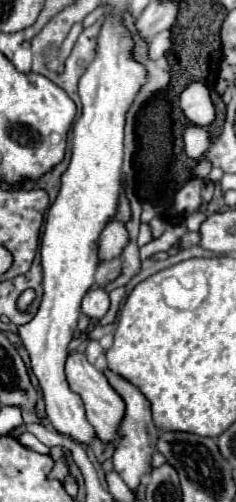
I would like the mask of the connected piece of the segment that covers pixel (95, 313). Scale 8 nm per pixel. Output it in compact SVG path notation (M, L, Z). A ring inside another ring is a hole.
M96 289L96 291L88 291L82 299L82 311L90 317L90 319L102 319L110 309L110 299L108 293L104 289Z

